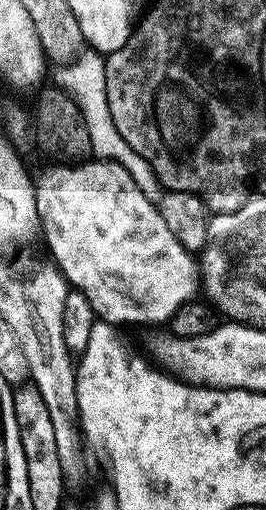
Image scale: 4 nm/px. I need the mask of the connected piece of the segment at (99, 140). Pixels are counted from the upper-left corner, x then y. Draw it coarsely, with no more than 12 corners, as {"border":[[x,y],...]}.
{"border":[[89,49],[57,67],[56,86],[83,113],[98,160],[123,165],[143,194],[158,172],[115,129],[105,59]]}

